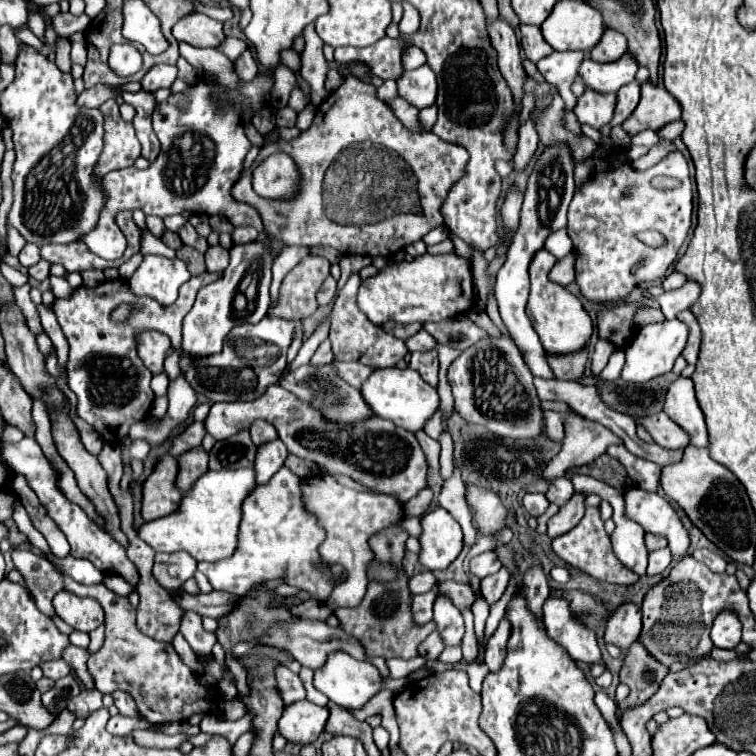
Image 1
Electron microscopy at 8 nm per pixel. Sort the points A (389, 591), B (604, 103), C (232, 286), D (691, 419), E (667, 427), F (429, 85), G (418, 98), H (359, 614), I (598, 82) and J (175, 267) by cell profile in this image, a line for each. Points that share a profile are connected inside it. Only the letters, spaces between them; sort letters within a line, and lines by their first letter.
A H
B
C
D
E
F G
I
J

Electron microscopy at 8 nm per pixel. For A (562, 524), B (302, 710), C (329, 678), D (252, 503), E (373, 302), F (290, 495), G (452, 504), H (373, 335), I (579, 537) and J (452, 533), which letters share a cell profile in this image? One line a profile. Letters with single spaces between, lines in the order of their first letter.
A
B
C
D F
E
G
H
I
J

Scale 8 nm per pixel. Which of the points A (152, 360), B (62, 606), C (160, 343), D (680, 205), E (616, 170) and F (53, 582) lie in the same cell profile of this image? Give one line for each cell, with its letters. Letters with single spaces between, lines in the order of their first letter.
A C
B
D E
F

